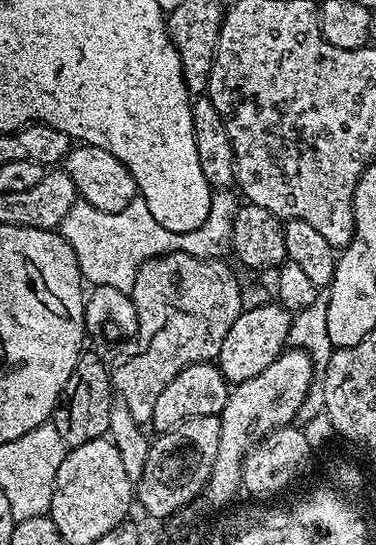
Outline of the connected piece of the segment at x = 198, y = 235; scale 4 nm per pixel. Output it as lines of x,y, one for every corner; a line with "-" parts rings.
215,190
211,194
209,214
197,230
188,232
174,232
165,230
153,214
149,214
149,206
145,206
142,198
136,198
125,206
125,210
106,212
97,210
93,206
77,202
65,214
59,223
58,231
73,246
73,254
77,254
77,264
81,270
84,281
88,285
113,286
116,290
130,293
137,270
147,260
155,256
164,256
170,252
184,252
202,260
214,260
222,257
231,247
233,234
233,218
237,201
236,193
231,190

